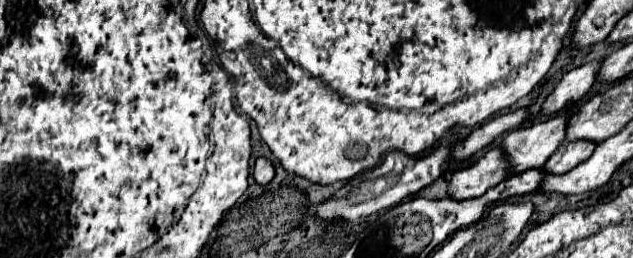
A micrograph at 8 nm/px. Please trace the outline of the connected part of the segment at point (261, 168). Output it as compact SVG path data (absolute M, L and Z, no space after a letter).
M259 157L257 163L255 163L255 169L253 169L253 177L255 177L257 183L267 185L275 177L275 165L273 165L273 161L269 161L265 157Z

